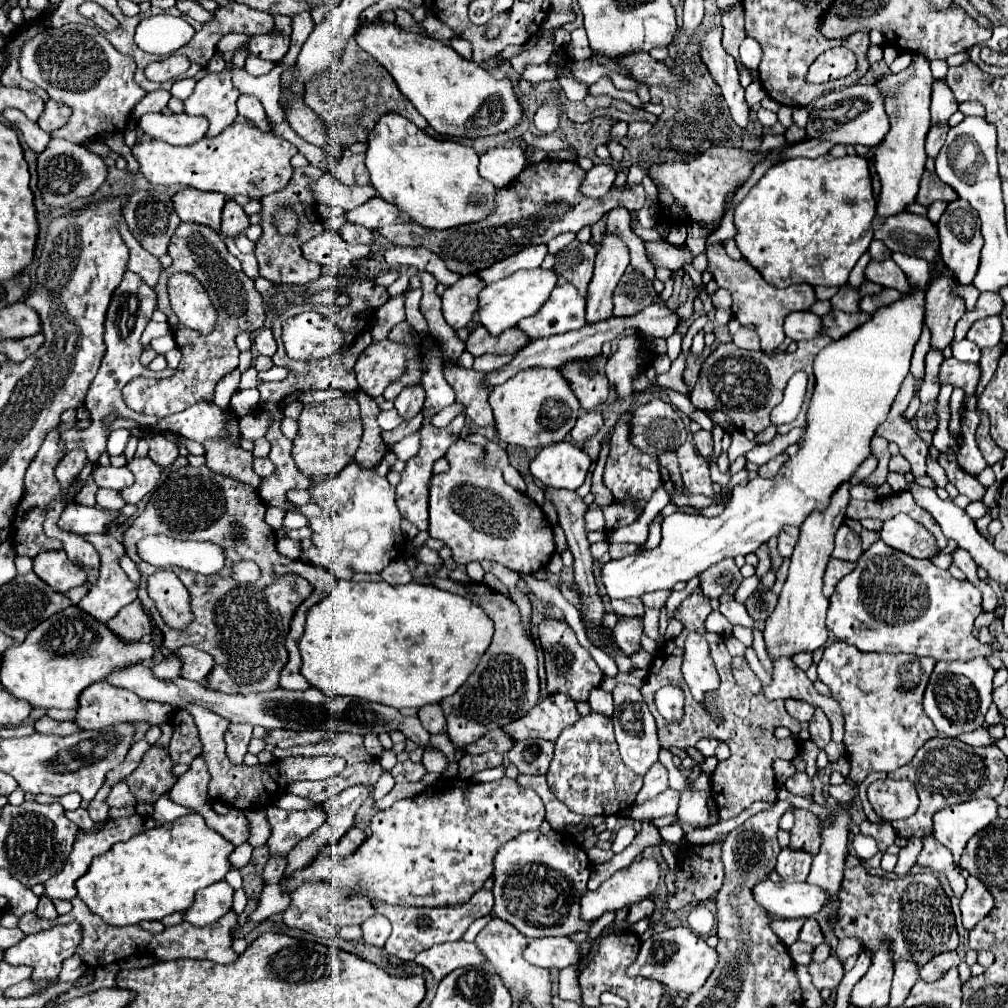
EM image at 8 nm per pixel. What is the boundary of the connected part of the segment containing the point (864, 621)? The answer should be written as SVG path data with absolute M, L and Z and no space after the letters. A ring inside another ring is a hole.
M876 540L856 562L856 568L846 574L828 608L828 630L842 642L856 646L862 652L888 652L888 654L916 654L932 656L934 660L972 660L976 656L989 657L993 649L982 644L972 634L974 620L982 612L978 588L968 580L956 580L948 570L934 566L932 560L918 560L896 552L886 542Z

